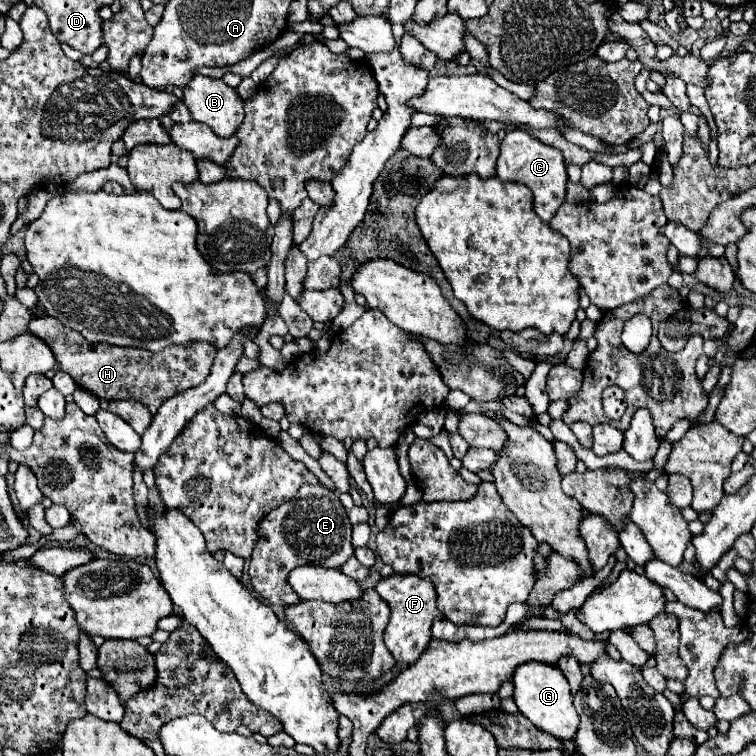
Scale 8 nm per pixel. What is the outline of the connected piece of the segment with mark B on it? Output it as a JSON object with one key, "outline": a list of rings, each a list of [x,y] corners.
{"outline":[[[194,76],[194,80],[190,80],[190,84],[184,88],[184,98],[182,102],[188,106],[188,110],[192,112],[192,118],[196,122],[204,122],[210,128],[214,128],[214,132],[222,138],[228,138],[232,134],[236,134],[238,126],[244,120],[244,102],[238,96],[236,88],[228,86],[222,78],[210,78],[210,76]]]}

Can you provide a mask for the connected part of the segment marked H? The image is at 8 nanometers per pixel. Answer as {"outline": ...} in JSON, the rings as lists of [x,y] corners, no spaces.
{"outline":[[[48,314],[34,316],[28,324],[28,330],[50,346],[60,370],[70,374],[78,388],[84,388],[102,400],[134,398],[146,404],[150,412],[158,412],[158,408],[174,394],[198,386],[210,374],[212,360],[216,356],[216,348],[206,342],[192,344],[190,348],[166,348],[166,352],[158,354],[142,352],[140,348],[120,348],[104,342],[94,344],[88,342],[80,332],[66,328]]]}

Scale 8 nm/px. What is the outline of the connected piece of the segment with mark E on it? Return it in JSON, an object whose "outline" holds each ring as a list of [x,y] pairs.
{"outline":[[[304,484],[294,500],[274,508],[258,526],[260,540],[254,546],[248,574],[252,588],[268,602],[276,606],[298,604],[300,596],[288,584],[288,574],[304,564],[340,568],[350,556],[352,546],[352,524],[336,492],[322,484]]]}

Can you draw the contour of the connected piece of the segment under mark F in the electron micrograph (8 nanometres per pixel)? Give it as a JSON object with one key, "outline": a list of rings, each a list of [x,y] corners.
{"outline":[[[392,574],[376,584],[376,592],[392,608],[390,622],[386,626],[386,632],[384,632],[384,644],[388,646],[388,650],[392,652],[396,662],[410,666],[420,658],[420,654],[428,646],[432,622],[444,618],[436,608],[436,588],[434,588],[432,580],[426,580],[426,578],[420,578],[414,574],[412,576]]]}

